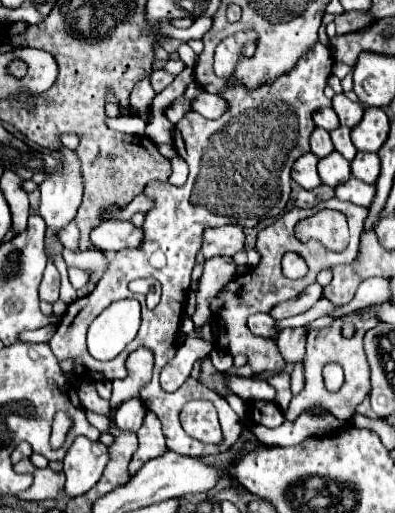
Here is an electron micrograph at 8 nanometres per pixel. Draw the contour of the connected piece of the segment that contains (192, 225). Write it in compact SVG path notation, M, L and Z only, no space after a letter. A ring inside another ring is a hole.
M317 43L309 55L305 55L297 67L273 83L259 87L257 91L247 91L241 85L227 89L229 109L219 119L205 119L203 115L191 111L175 125L173 145L179 157L183 157L189 165L189 179L183 187L175 187L169 183L147 183L143 195L149 197L155 205L145 213L143 223L143 243L137 249L123 249L117 251L93 289L91 295L73 301L67 307L67 313L57 323L57 331L49 341L51 351L55 353L57 361L73 361L73 373L79 379L87 381L115 381L127 375L125 359L131 351L139 345L147 345L153 349L157 363L153 371L153 379L149 383L149 397L141 397L143 403L159 417L163 423L163 435L167 439L167 447L175 453L187 457L203 457L227 451L239 437L241 425L237 413L229 407L229 403L217 395L215 391L203 387L197 379L187 377L187 381L175 393L167 393L159 385L161 369L175 357L177 351L177 333L179 321L183 313L183 301L189 291L191 271L195 267L195 257L201 247L201 233L205 227L221 227L229 223L237 223L241 227L253 227L265 217L279 217L289 201L291 193L291 165L297 157L309 151L309 135L315 129L311 119L313 111L321 107L331 107L331 99L327 99L324 89L327 77L333 69L333 55L331 51ZM139 277L155 277L161 279L163 295L155 309L147 309L145 301L135 297L127 285ZM119 299L137 299L141 301L141 329L137 337L119 353L119 357L101 363L87 353L85 333L91 321L113 301ZM193 399L207 399L215 405L219 413L219 423L223 431L223 441L219 445L207 445L189 437L181 423L179 411L185 403Z

